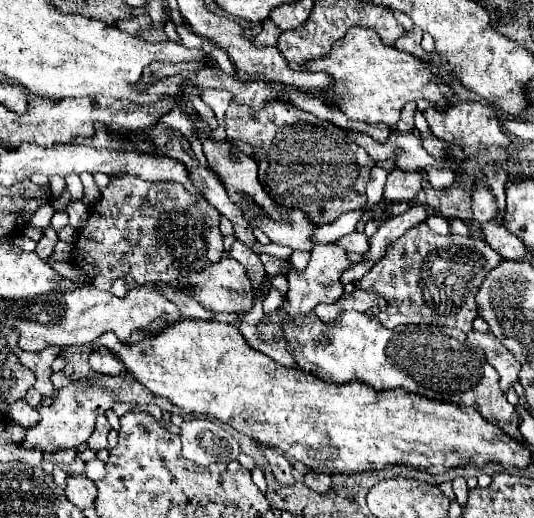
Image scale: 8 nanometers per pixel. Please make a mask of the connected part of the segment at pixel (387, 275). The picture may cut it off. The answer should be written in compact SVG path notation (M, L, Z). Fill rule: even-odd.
M420 222L394 240L386 256L356 280L354 286L376 292L386 300L386 310L372 308L366 314L378 318L388 328L404 324L438 324L470 332L472 320L478 316L474 296L484 276L496 268L500 260L500 254L494 252L482 236L440 236L432 232L426 222Z

